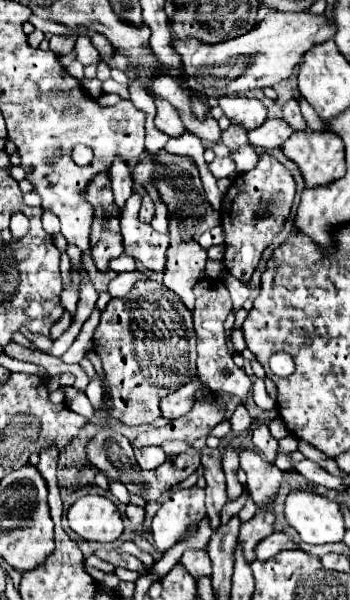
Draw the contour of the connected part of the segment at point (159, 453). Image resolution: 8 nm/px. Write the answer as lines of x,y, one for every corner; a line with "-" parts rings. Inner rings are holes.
161,447
135,449
135,457
141,469
157,469
161,463
165,463
165,453

